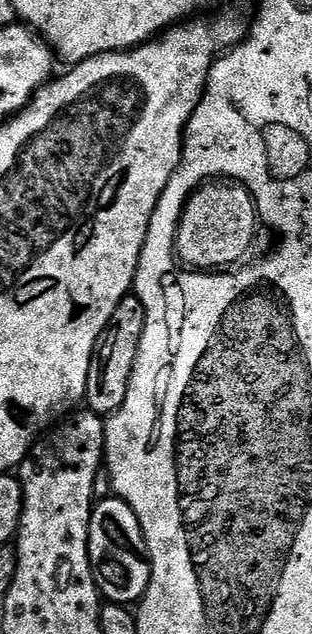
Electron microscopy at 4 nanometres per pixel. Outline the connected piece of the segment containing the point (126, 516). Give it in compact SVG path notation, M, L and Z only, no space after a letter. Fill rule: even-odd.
M119 498L104 500L95 505L88 531L88 553L96 586L105 601L125 606L135 605L144 597L152 577L152 566L147 557L148 547L142 526L134 510Z

